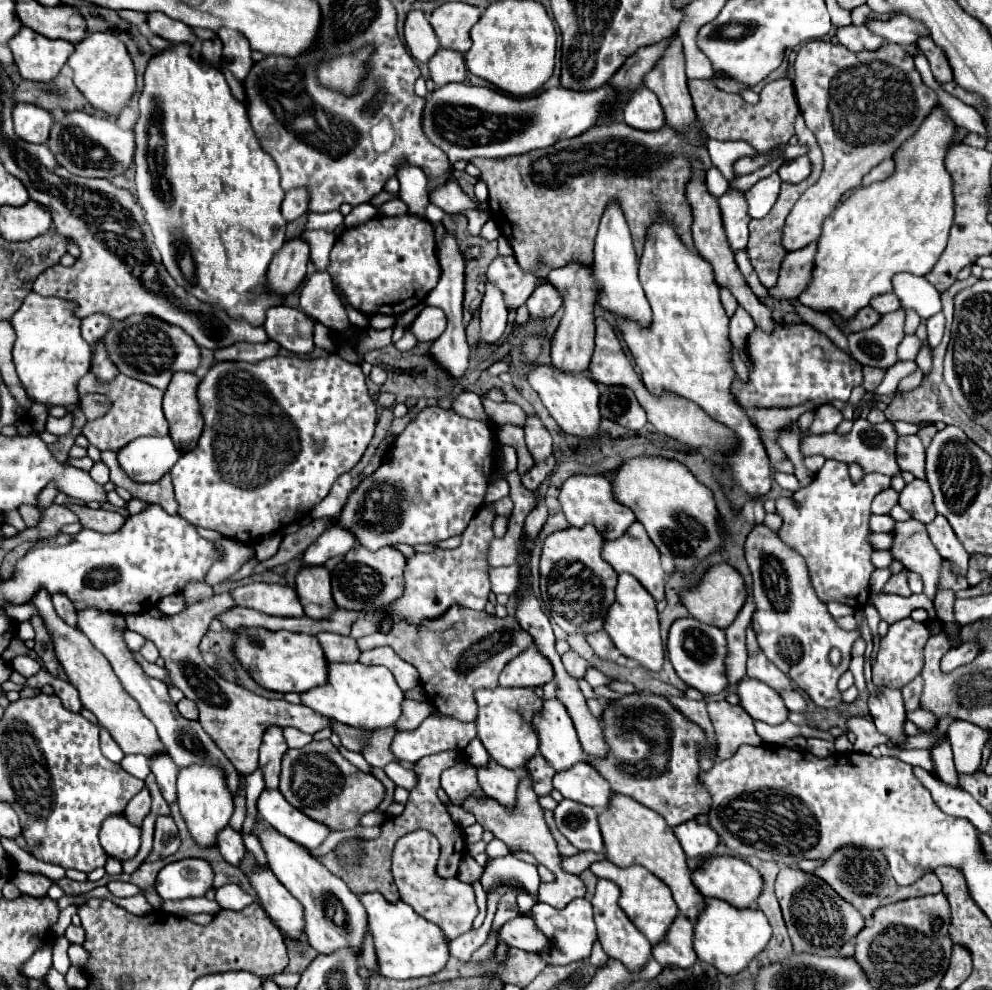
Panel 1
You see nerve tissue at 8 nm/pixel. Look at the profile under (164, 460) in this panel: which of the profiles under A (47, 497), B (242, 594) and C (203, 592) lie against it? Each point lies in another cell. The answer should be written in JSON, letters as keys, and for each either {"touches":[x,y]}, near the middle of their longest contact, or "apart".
{"A":"apart","B":"apart","C":"apart"}

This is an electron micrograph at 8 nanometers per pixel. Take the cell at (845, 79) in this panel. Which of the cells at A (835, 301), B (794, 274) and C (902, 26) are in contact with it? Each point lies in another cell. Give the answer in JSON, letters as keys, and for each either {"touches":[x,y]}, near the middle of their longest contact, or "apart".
{"A":{"touches":[833,210]},"B":{"touches":[801,248]},"C":{"touches":[894,43]}}

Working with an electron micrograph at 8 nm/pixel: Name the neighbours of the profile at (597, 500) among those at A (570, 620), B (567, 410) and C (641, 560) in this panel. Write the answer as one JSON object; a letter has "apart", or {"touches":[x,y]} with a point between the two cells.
{"A":{"touches":[593,526]},"B":"apart","C":{"touches":[623,533]}}

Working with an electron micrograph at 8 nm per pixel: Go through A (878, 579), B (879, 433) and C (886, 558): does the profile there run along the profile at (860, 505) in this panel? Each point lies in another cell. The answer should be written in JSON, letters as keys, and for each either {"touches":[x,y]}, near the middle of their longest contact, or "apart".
{"A":{"touches":[870,578]},"B":{"touches":[879,472]},"C":{"touches":[871,560]}}

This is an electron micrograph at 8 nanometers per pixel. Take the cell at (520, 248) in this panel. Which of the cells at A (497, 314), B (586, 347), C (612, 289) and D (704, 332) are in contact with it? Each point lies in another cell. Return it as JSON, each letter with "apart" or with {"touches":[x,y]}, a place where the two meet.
{"A":"apart","B":{"touches":[570,262]},"C":{"touches":[627,226]},"D":{"touches":[675,226]}}

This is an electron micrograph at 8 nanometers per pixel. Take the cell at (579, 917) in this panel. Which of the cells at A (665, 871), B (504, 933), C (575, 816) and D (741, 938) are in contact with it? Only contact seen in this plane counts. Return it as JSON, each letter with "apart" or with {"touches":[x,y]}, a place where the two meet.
{"A":"apart","B":{"touches":[542,933]},"C":"apart","D":"apart"}

